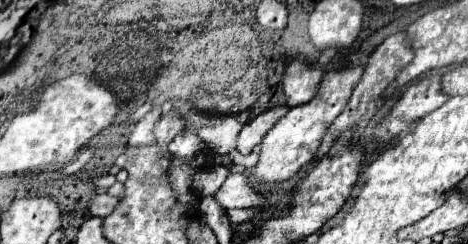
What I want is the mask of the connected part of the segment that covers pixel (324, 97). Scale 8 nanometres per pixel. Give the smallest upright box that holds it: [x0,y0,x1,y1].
[251,64,363,184]

